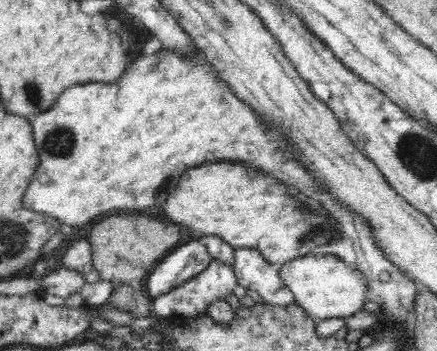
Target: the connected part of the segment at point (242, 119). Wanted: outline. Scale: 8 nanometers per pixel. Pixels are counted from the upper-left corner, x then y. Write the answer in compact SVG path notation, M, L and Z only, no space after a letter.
M193 47L193 51L188 54L162 48L153 55L135 57L117 83L73 85L57 99L49 111L35 117L33 129L37 149L41 153L41 167L25 195L25 207L49 213L77 229L93 217L113 209L147 209L153 205L163 205L177 189L181 175L192 167L205 162L239 160L275 176L289 189L299 191L307 199L322 206L334 221L340 223L341 235L353 243L355 265L367 276L369 289L379 295L380 322L387 327L395 324L405 327L414 309L419 285L389 258L373 232L372 223L347 206L325 182L321 182L309 170L300 151L293 147L287 131L281 126L275 126L272 120L264 119L251 104L242 100L229 86L229 82L221 78L201 48Z

